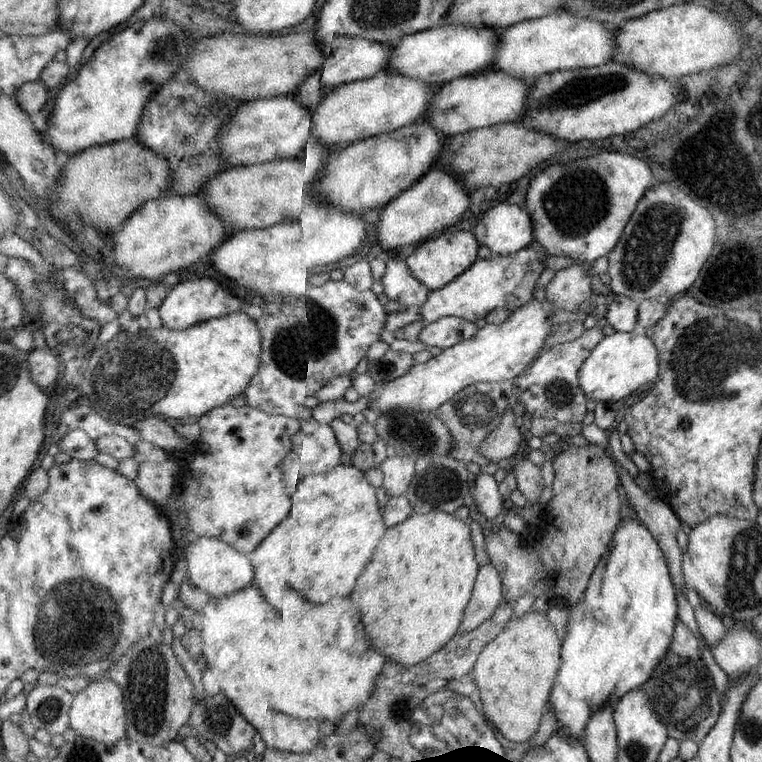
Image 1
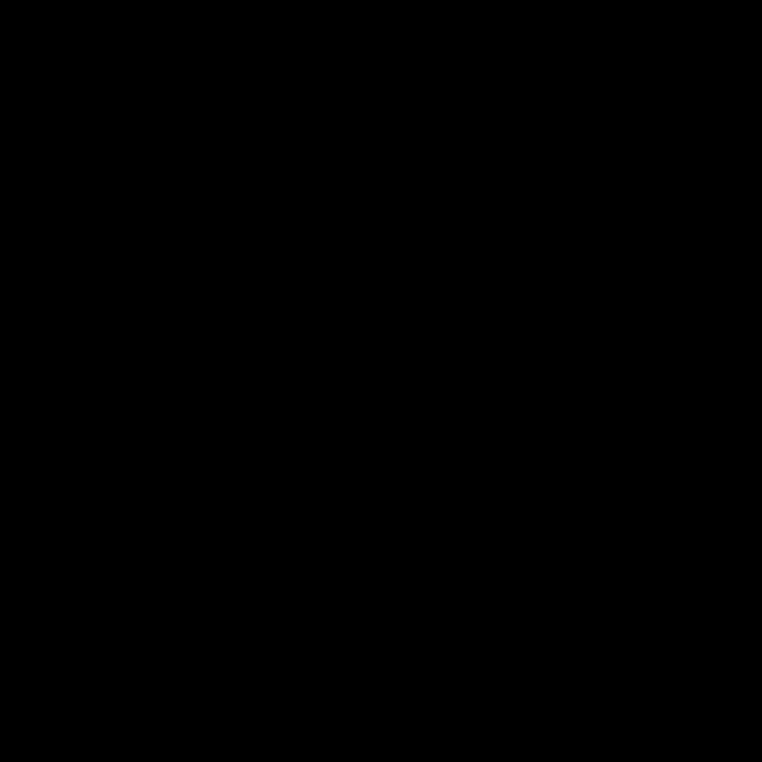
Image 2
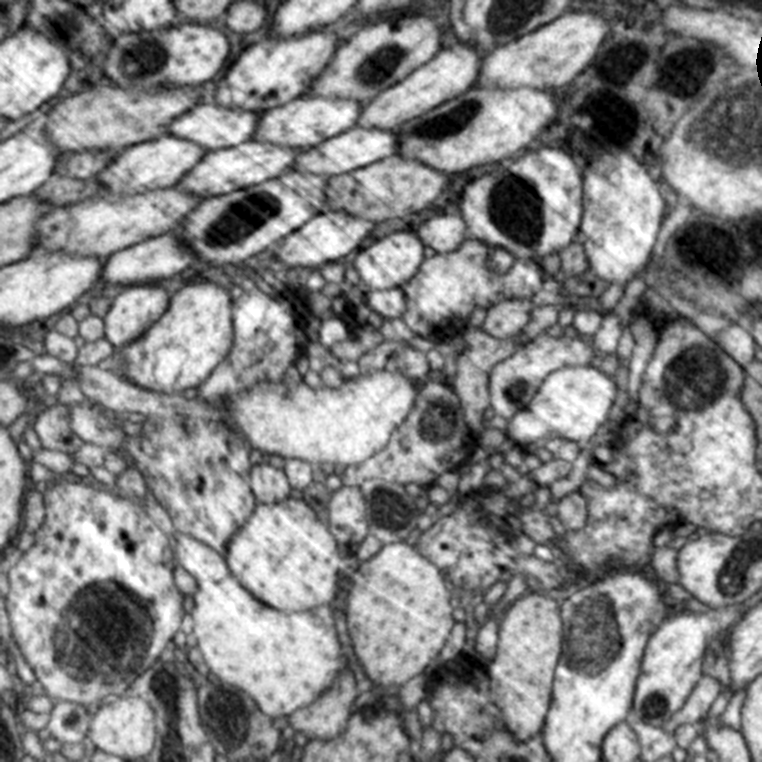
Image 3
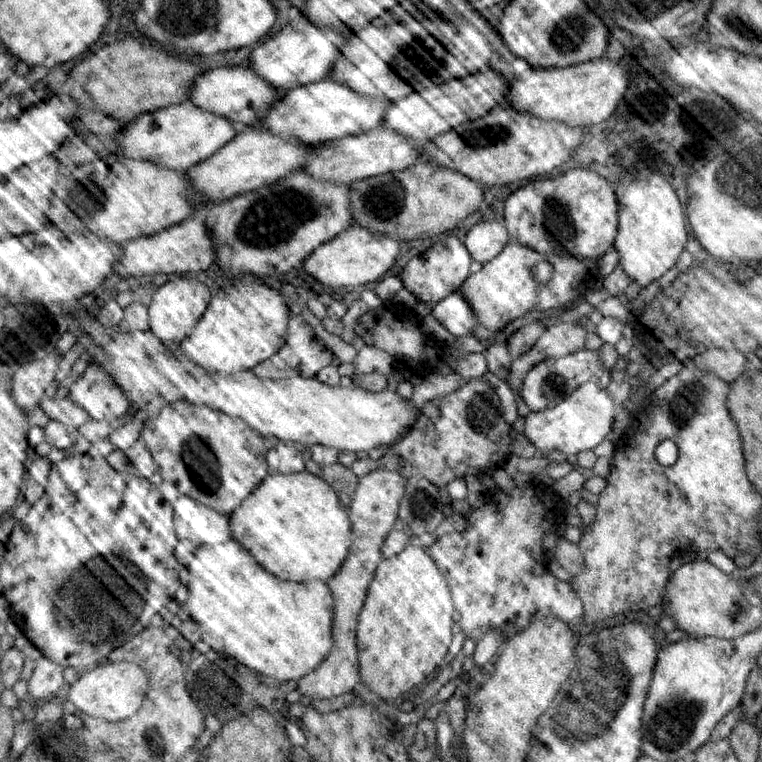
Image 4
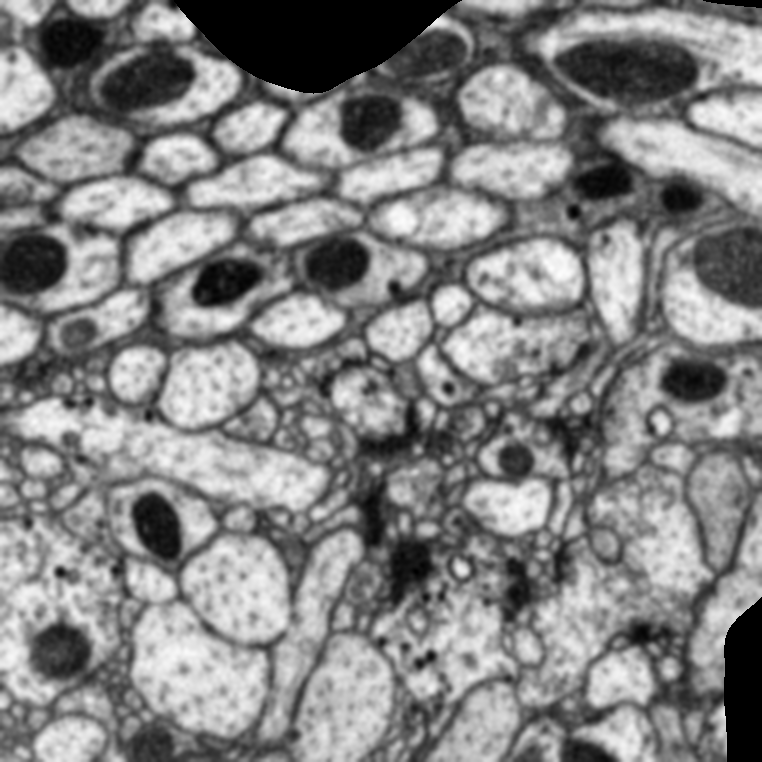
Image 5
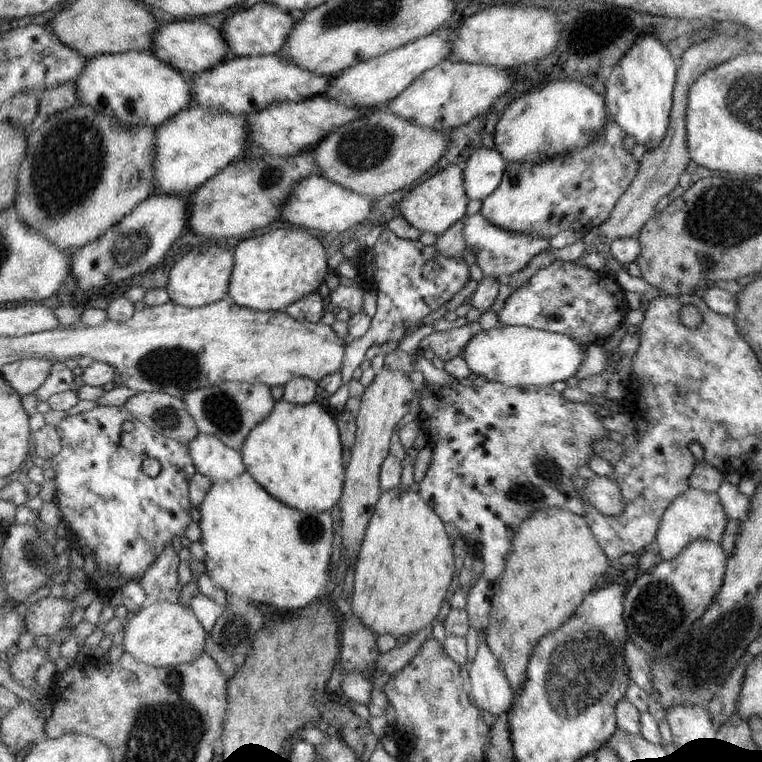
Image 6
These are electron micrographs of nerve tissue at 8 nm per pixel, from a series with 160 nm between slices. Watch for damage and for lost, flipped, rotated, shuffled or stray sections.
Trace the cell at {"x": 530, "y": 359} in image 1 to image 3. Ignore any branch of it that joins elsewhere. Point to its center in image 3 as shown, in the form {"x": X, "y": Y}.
{"x": 348, "y": 427}

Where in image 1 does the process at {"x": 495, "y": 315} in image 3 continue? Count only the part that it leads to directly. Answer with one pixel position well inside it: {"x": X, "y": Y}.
{"x": 571, "y": 287}

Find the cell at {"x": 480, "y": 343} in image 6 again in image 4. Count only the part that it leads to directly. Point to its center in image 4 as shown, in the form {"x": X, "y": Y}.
{"x": 587, "y": 414}

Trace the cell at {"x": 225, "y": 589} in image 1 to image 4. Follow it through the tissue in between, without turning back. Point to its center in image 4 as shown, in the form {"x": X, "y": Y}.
{"x": 206, "y": 527}

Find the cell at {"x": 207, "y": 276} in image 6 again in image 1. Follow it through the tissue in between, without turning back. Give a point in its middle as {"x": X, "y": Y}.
{"x": 189, "y": 304}

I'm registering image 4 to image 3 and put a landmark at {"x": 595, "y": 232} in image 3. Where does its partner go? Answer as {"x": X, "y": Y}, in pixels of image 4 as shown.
{"x": 630, "y": 253}

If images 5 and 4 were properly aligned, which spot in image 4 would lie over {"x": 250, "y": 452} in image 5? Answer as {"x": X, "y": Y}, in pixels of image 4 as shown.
{"x": 292, "y": 391}

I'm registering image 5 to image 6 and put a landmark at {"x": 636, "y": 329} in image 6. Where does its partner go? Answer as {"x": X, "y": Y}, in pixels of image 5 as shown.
{"x": 584, "y": 482}

